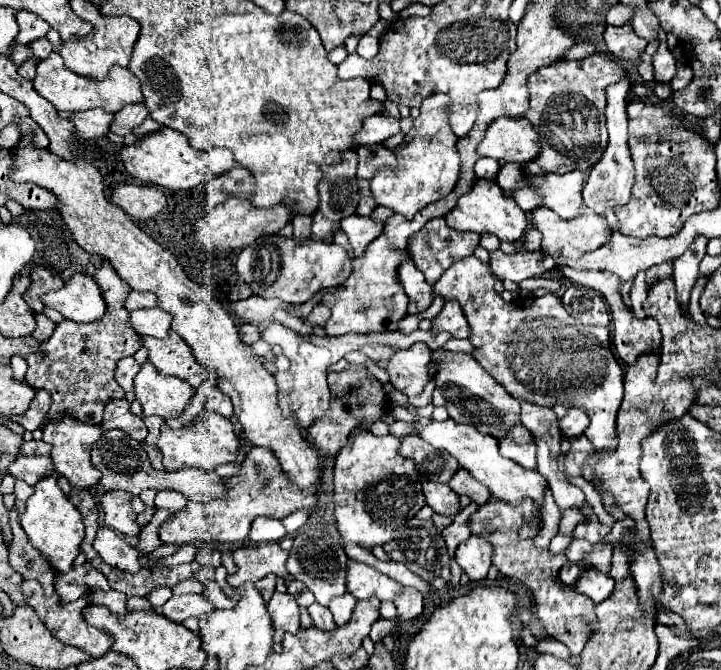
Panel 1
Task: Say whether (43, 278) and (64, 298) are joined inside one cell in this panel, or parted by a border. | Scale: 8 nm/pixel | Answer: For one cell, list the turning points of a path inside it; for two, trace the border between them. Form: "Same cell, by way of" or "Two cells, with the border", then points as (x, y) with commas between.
Two cells, with the border (45, 307), (45, 304), (42, 304), (41, 297), (46, 292), (59, 290), (65, 283)

